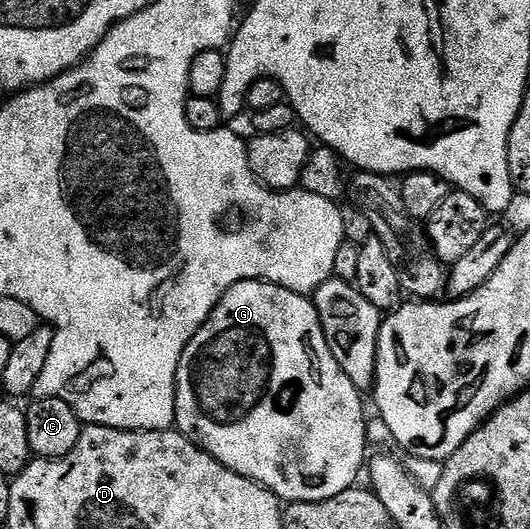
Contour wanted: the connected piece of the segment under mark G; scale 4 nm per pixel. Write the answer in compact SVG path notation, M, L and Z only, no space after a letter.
M240 281L235 283L228 289L225 294L219 299L219 303L211 311L211 315L199 327L199 331L195 331L195 335L191 339L191 343L187 343L187 347L183 351L183 359L179 359L179 371L177 372L177 394L175 395L175 411L177 419L175 422L176 428L183 434L187 440L194 441L199 448L211 454L211 456L219 463L223 463L223 467L227 467L231 471L235 471L239 475L243 475L252 481L258 481L265 489L269 489L278 499L285 503L294 501L326 501L331 499L331 495L339 495L339 491L347 491L354 488L357 477L357 472L362 472L363 466L367 461L367 416L365 417L365 405L361 402L363 397L362 390L355 387L355 383L351 383L351 379L347 379L347 375L343 375L343 367L339 367L339 363L335 363L335 355L331 355L331 347L327 347L327 339L325 332L321 326L321 320L317 314L317 307L306 294L296 293L295 291L287 291L278 285L272 285L266 281Z

